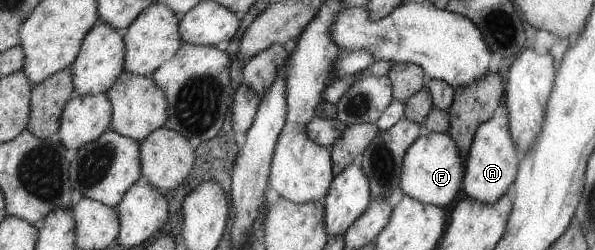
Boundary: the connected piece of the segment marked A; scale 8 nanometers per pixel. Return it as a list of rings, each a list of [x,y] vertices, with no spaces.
[[[493,116],[478,129],[466,161],[465,183],[462,196],[472,197],[483,203],[497,203],[511,191],[518,178],[521,153],[515,145],[510,132],[510,117]]]

